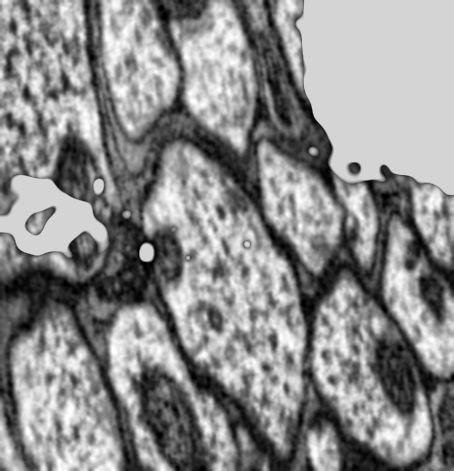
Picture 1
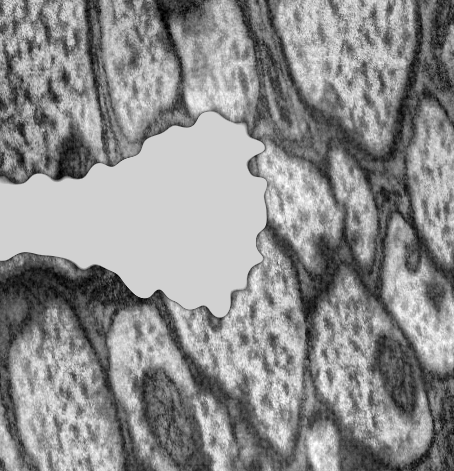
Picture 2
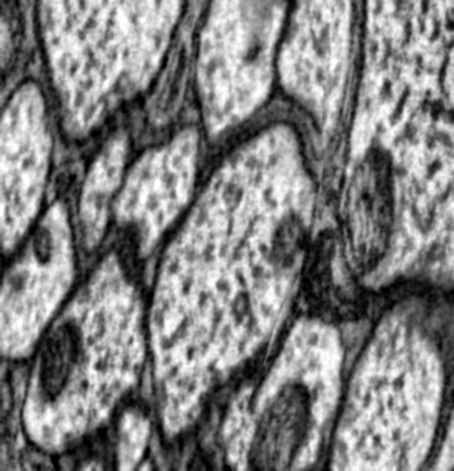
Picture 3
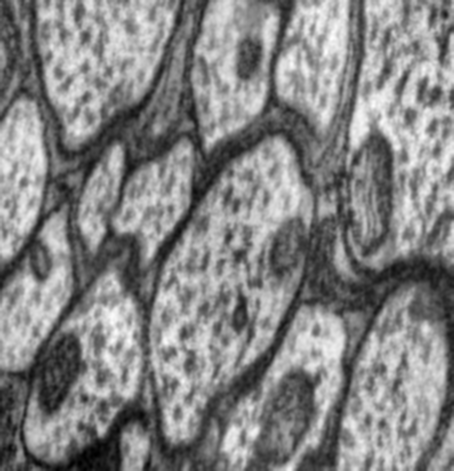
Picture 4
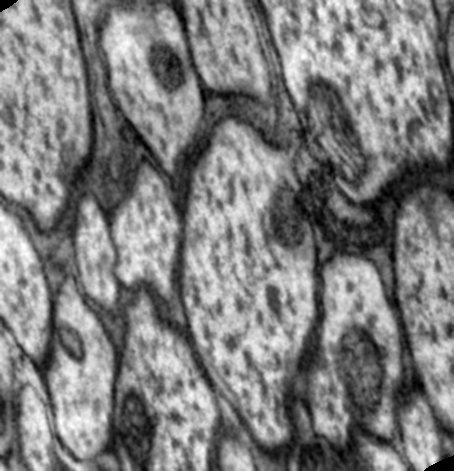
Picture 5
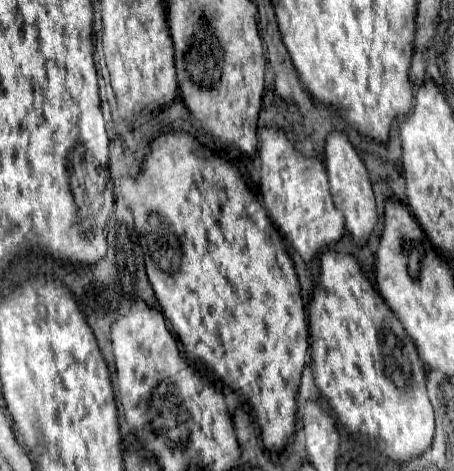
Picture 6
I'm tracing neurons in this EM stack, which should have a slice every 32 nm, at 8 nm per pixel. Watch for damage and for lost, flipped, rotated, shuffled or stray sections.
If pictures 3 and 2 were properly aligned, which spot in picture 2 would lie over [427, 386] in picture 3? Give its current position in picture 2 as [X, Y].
[24, 374]

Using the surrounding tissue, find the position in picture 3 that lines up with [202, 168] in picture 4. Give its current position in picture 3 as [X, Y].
[205, 156]

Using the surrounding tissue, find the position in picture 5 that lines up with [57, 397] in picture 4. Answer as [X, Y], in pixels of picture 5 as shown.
[147, 456]

